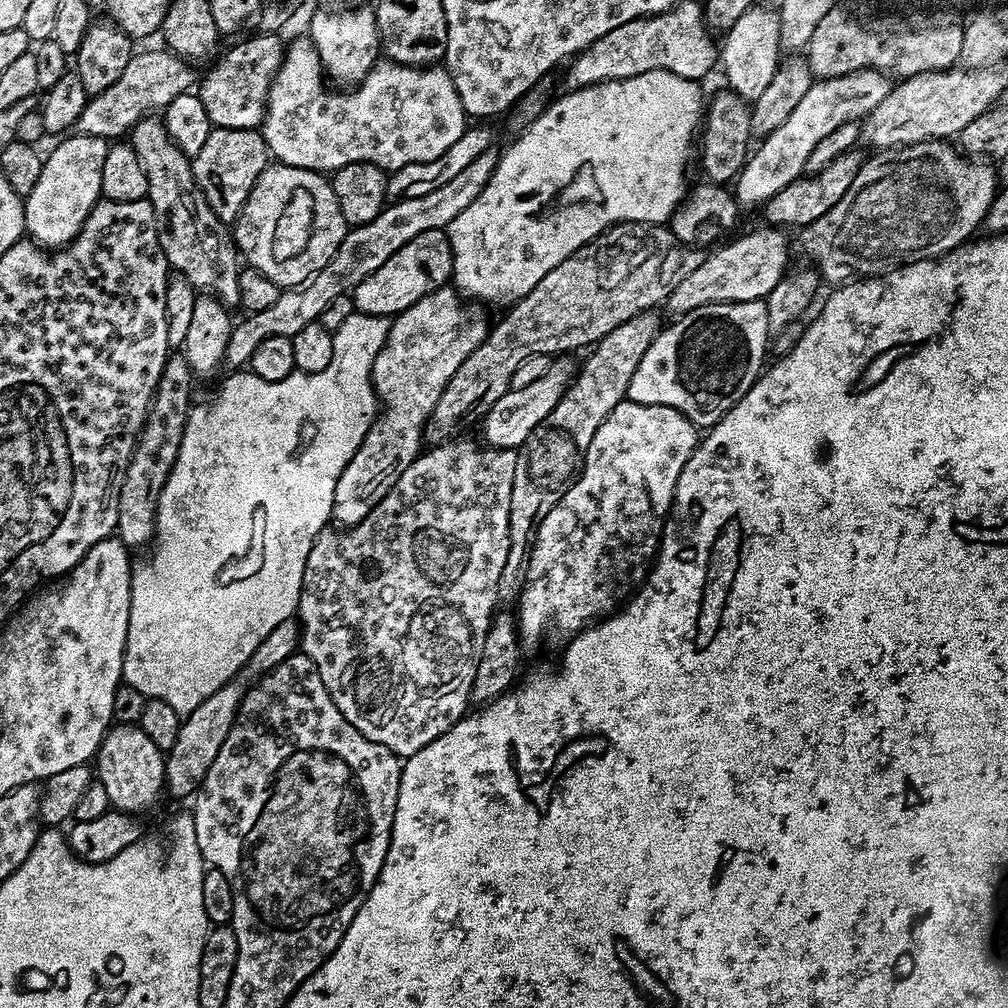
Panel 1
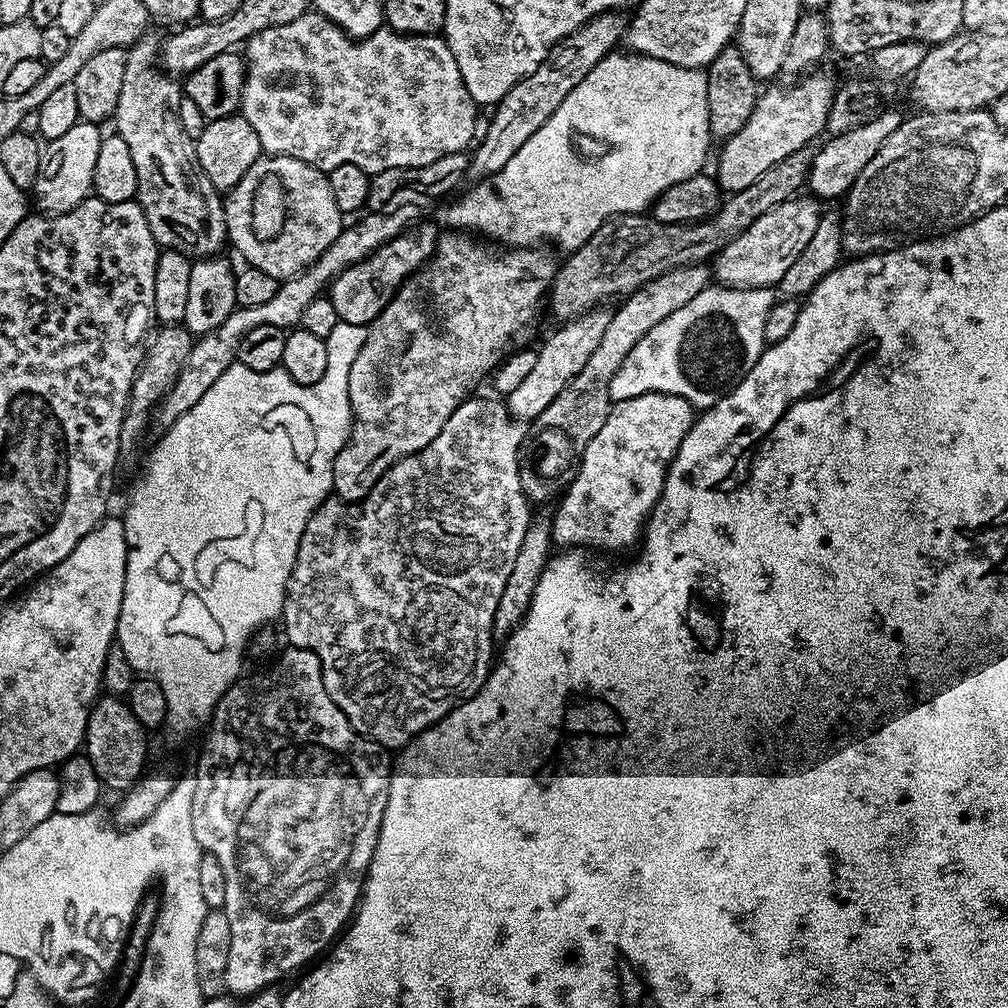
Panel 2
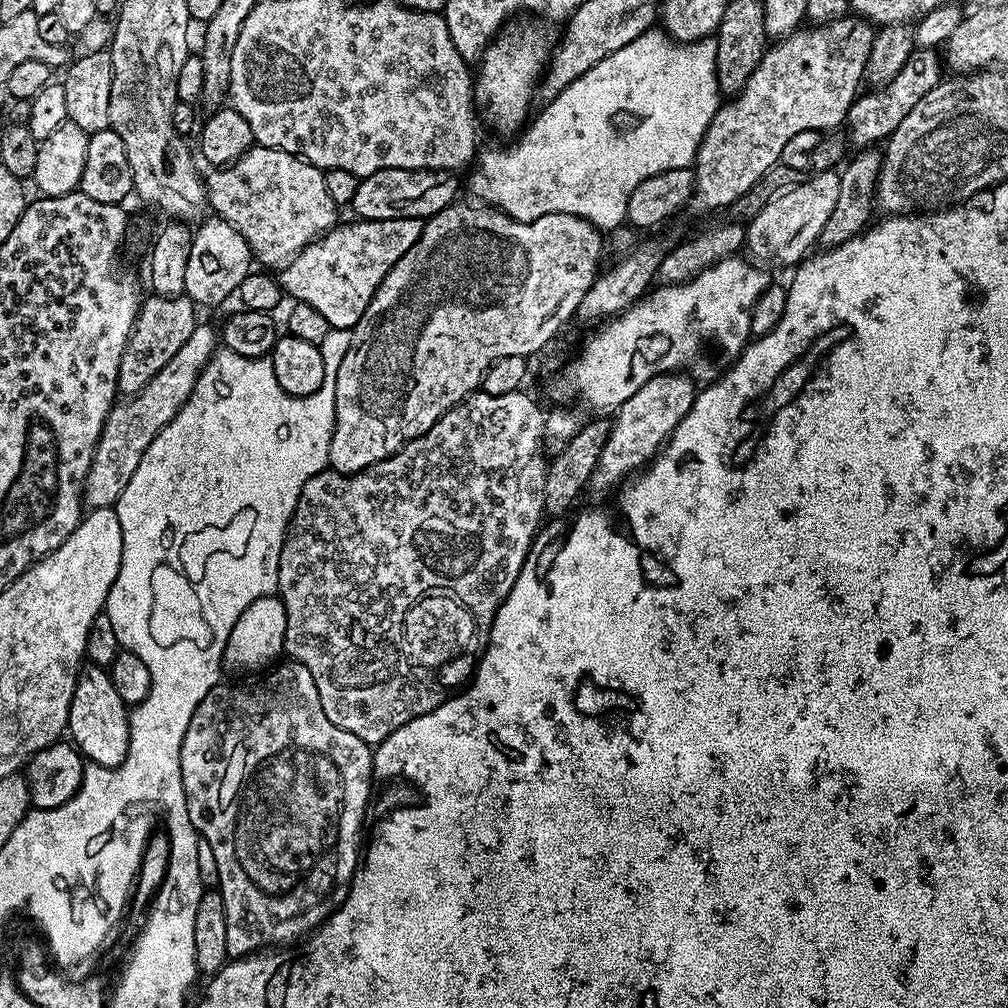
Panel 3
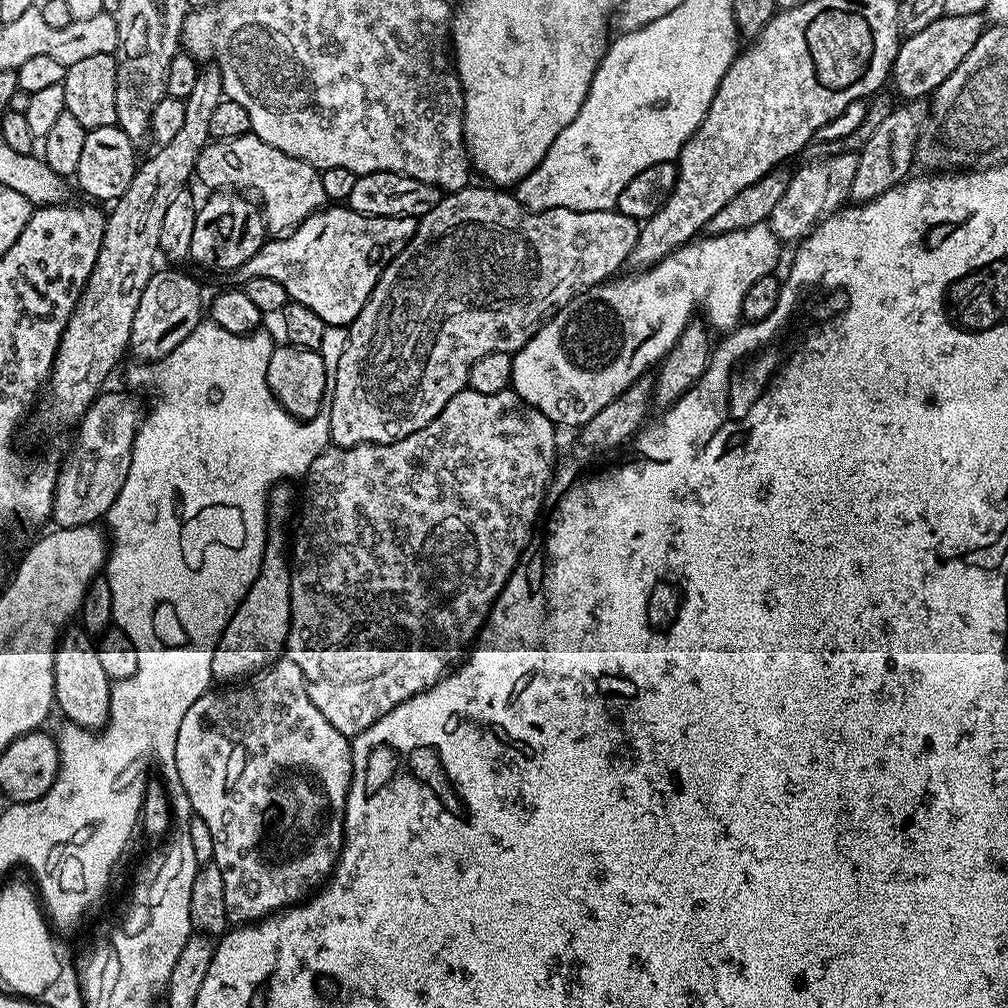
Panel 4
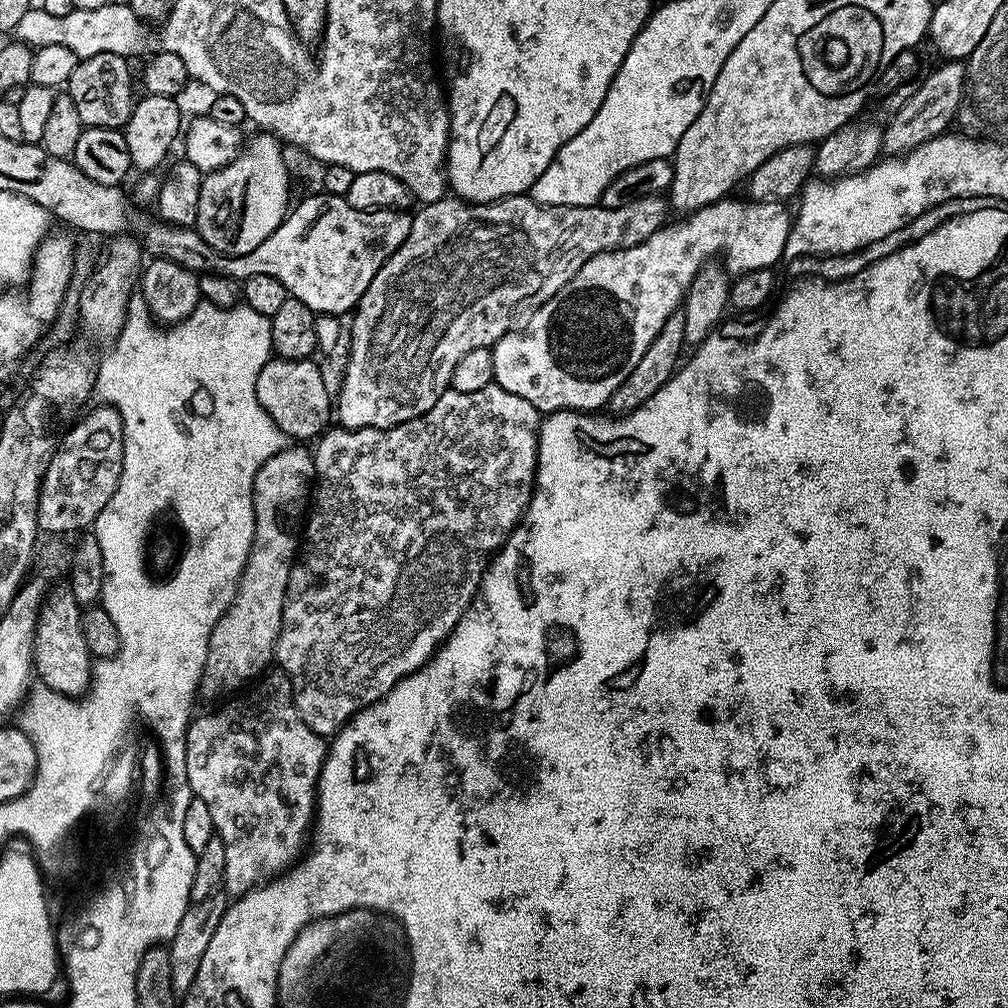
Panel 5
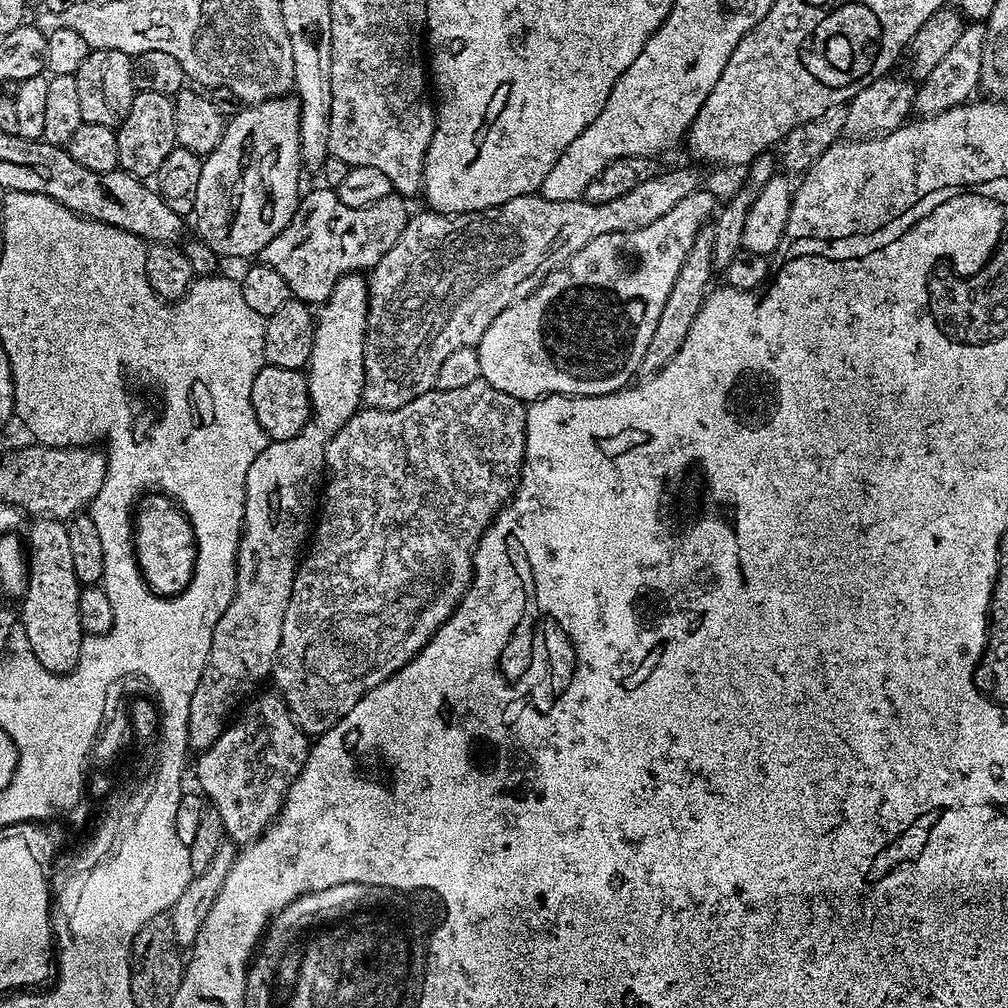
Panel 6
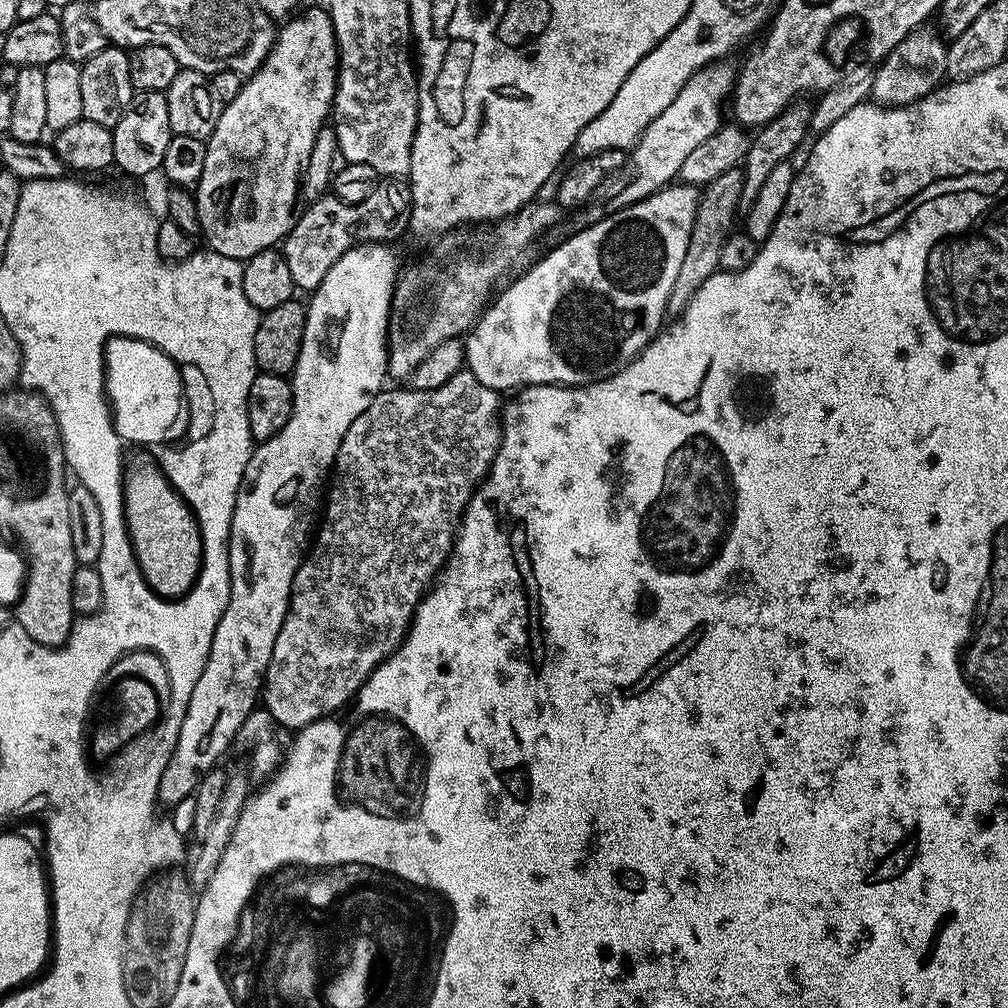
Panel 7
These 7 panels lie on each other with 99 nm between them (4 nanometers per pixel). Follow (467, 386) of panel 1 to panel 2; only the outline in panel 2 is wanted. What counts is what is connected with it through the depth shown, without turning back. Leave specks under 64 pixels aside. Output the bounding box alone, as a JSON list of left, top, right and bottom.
[546,145,816,321]

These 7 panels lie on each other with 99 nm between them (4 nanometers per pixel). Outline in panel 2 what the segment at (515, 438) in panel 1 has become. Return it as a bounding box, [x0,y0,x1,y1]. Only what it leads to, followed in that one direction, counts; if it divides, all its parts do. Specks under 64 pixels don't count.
[506,306,612,422]

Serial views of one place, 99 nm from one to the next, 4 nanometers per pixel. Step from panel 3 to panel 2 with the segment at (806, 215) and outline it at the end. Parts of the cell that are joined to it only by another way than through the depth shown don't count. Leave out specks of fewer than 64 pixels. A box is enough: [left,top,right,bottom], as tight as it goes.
[714,199,822,288]

